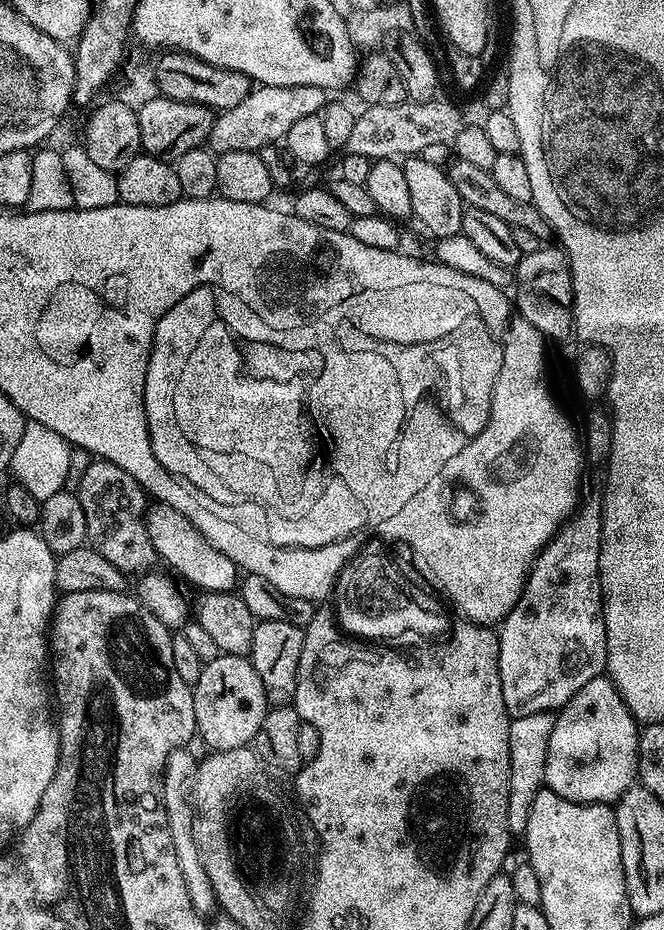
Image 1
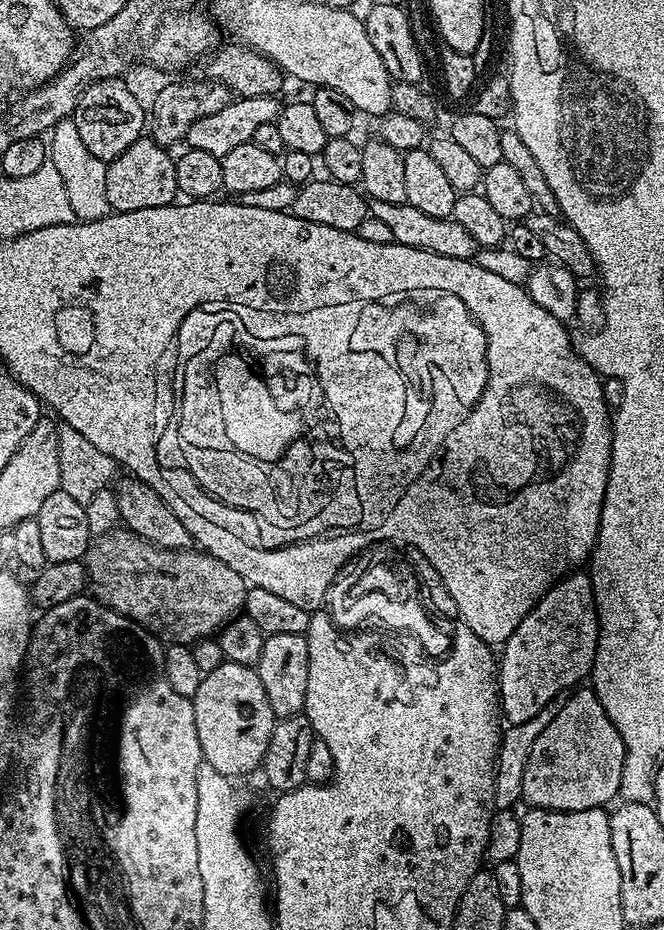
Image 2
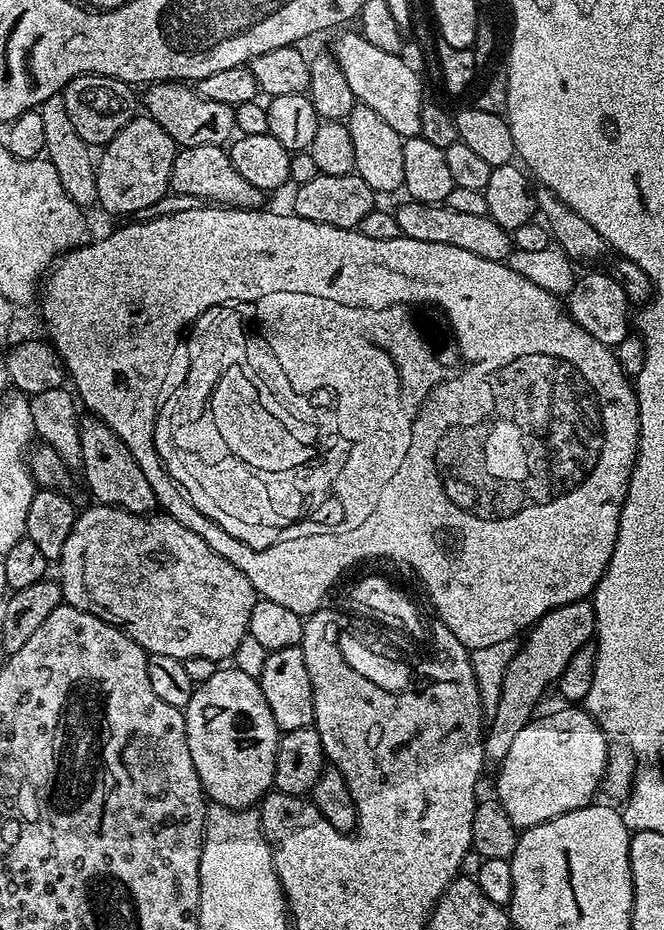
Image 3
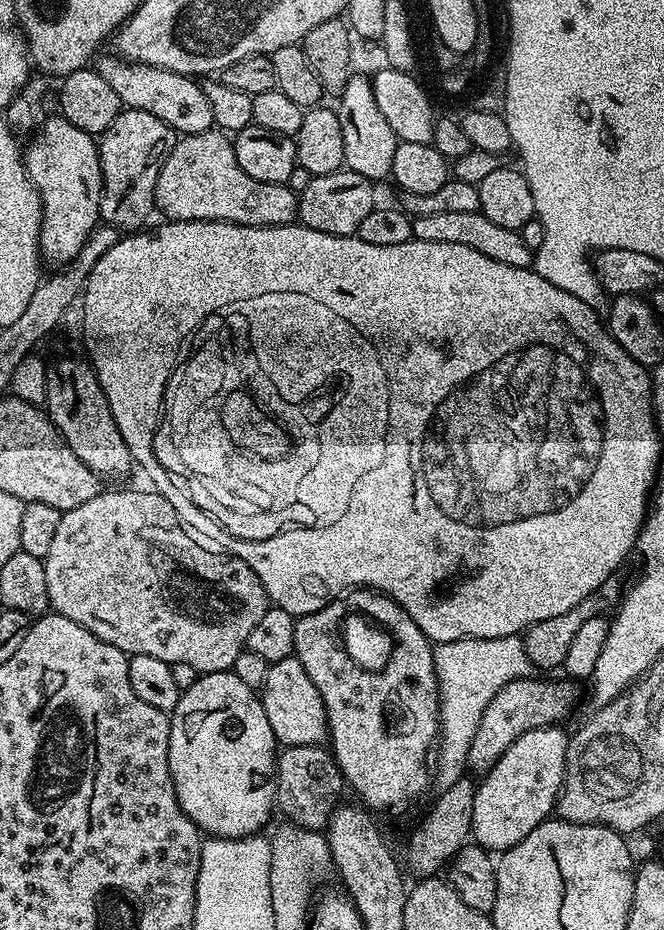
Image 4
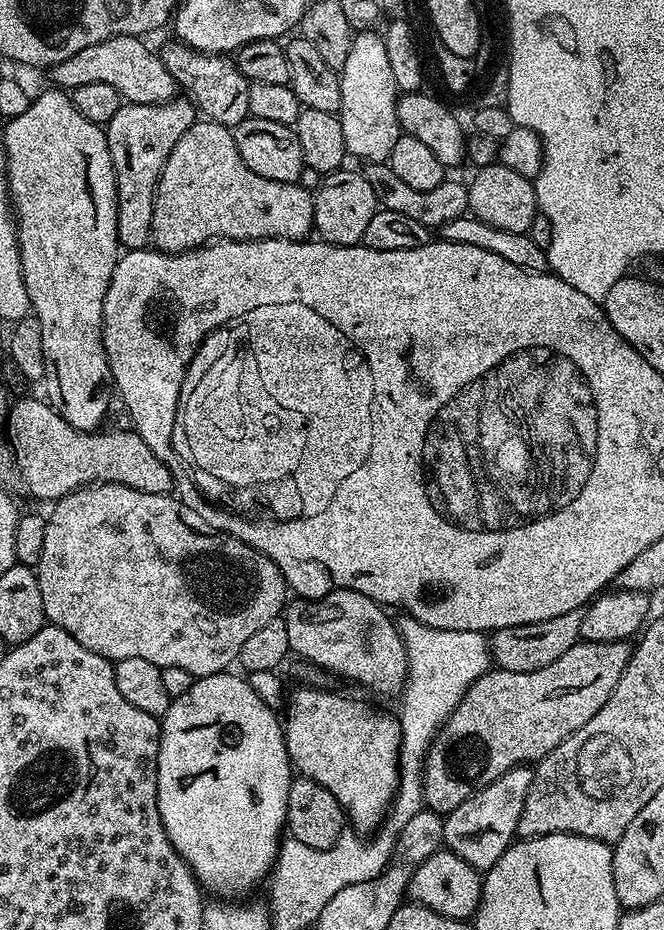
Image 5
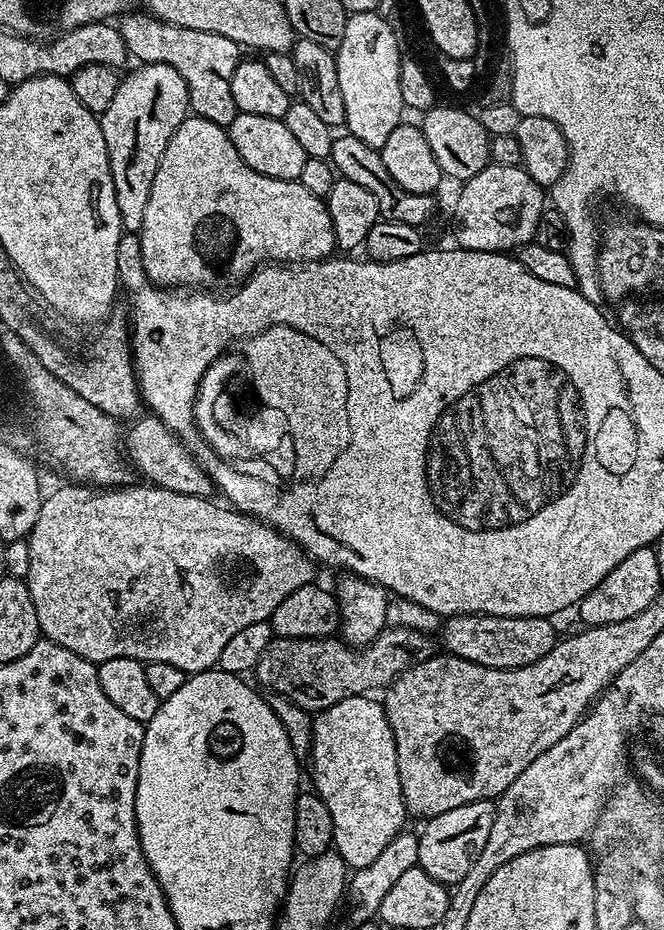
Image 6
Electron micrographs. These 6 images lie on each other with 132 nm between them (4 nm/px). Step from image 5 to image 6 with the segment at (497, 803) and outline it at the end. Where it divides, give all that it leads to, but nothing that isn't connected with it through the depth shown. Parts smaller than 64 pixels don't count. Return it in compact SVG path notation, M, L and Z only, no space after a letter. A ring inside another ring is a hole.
M479 800L466 806L454 806L454 810L446 810L446 814L438 814L427 821L424 829L419 829L418 867L426 870L430 878L443 884L454 886L466 874L470 874L470 866L482 854L482 846L486 846L486 838L490 838L490 829L494 826L496 806L493 801Z

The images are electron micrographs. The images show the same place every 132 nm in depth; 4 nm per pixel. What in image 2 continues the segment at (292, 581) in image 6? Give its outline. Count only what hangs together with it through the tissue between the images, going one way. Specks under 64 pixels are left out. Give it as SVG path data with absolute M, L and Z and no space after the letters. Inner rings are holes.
M123 526L99 533L82 559L95 599L145 628L159 630L165 637L172 636L168 638L187 645L219 633L225 624L241 615L249 589L236 571L208 552L159 548Z

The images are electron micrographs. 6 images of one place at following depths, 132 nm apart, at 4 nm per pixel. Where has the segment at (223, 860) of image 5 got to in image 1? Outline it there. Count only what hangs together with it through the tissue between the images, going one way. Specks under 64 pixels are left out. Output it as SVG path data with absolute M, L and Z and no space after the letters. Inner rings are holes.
M221 654L206 664L202 678L198 678L192 688L192 697L199 739L204 739L209 749L218 752L251 745L270 707L258 670L254 670L251 659L242 656Z

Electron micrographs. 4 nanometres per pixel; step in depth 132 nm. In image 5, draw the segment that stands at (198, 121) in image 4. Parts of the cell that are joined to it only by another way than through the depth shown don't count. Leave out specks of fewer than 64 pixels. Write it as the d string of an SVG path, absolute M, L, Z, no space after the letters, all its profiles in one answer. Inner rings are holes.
M115 36L106 38L106 42L94 42L94 46L86 46L86 50L78 50L66 58L66 62L58 62L50 69L50 76L57 89L71 90L78 86L86 86L89 82L106 82L106 86L114 86L118 90L121 101L130 104L164 104L177 95L178 85L175 78L162 66L159 55L144 45L139 36Z

